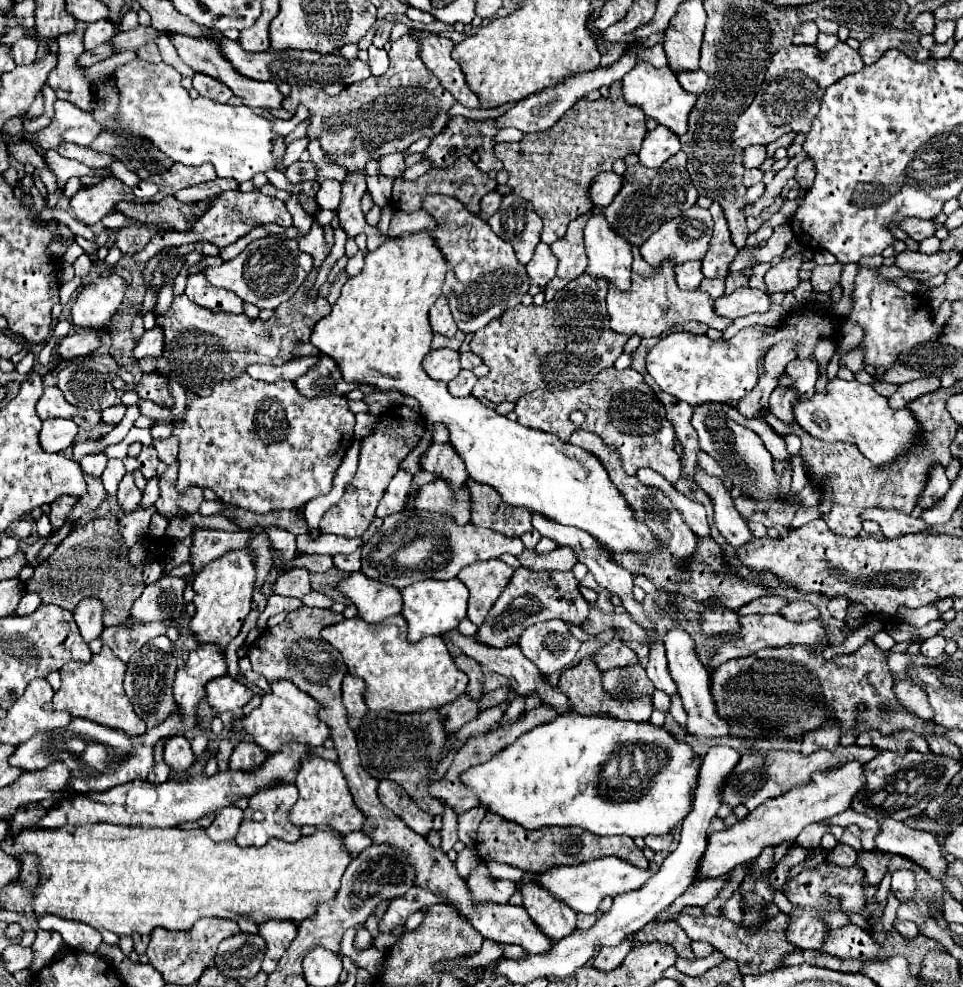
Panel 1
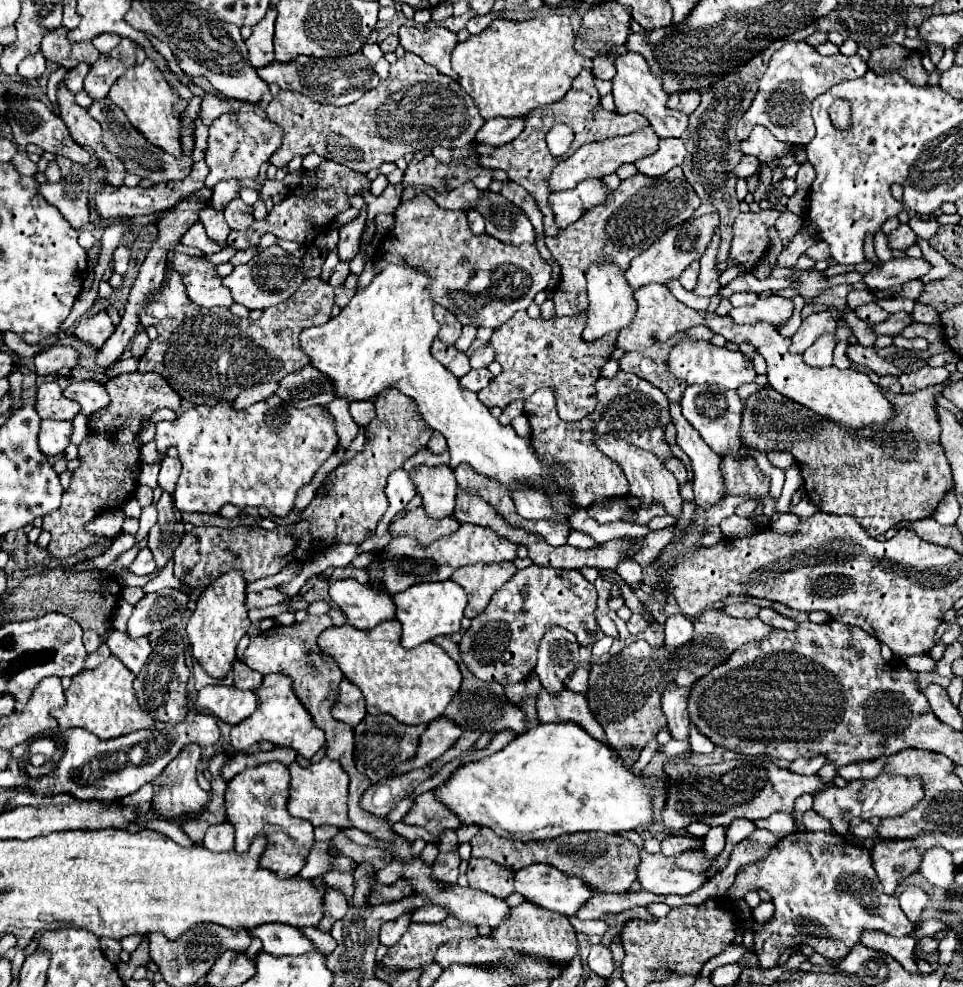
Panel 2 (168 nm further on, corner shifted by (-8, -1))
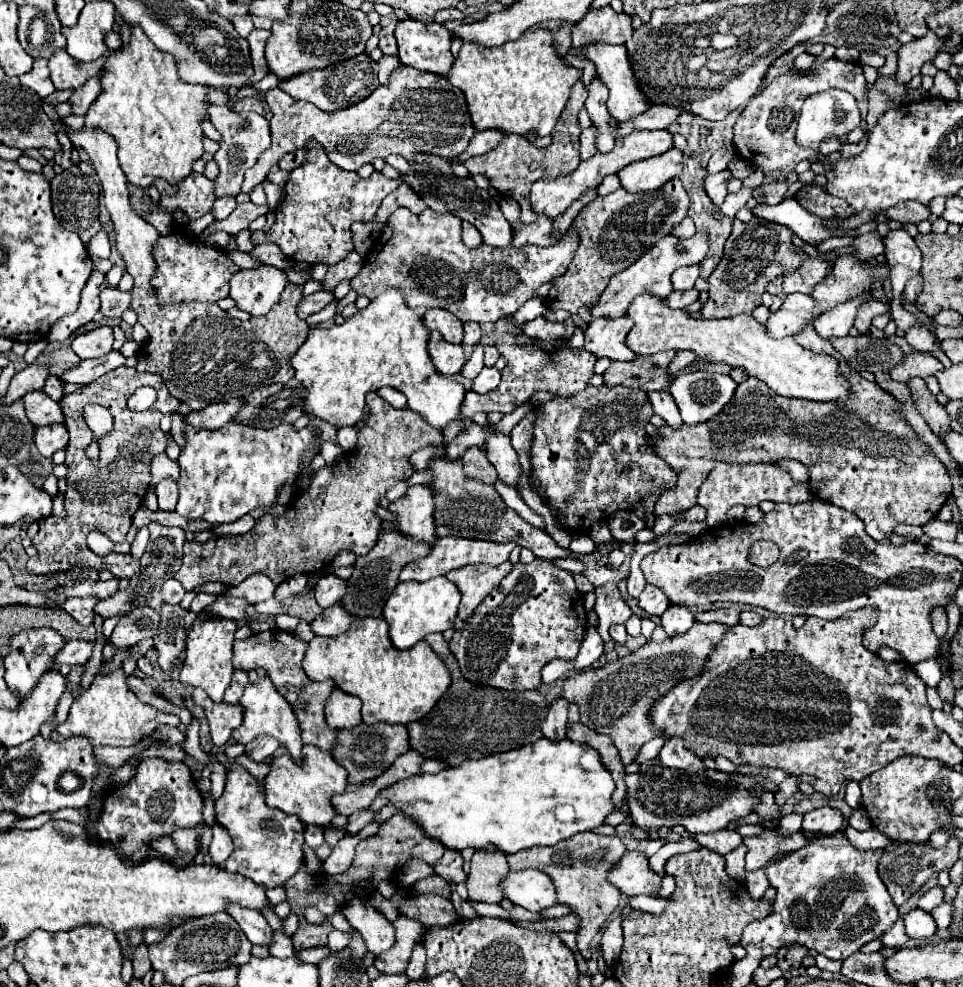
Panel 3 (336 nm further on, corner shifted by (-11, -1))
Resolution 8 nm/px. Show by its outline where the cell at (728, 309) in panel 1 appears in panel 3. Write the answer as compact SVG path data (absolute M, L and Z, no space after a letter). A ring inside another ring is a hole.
M789 294L783 302L783 306L769 314L769 320L763 324L767 328L767 334L773 338L793 336L795 332L803 330L805 324L815 322L819 316L819 306L815 300L807 294Z

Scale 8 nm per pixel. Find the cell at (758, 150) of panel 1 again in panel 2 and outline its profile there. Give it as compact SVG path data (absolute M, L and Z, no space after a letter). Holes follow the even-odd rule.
M744 156L744 158L738 162L738 166L734 168L736 178L748 178L748 176L752 176L752 174L756 172L758 164L760 164L760 160L758 160L756 156Z

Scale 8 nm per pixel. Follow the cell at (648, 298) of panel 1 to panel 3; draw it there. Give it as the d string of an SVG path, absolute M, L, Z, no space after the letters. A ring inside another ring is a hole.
M641 294L631 302L631 308L627 310L627 316L635 320L635 326L627 334L625 344L635 352L635 354L657 354L661 350L693 350L697 356L711 358L713 362L725 362L735 368L745 368L749 376L755 376L763 380L773 392L789 398L805 398L805 400L817 400L817 402L835 402L835 400L847 400L853 398L851 384L849 380L839 372L839 362L833 356L825 354L813 354L811 350L803 348L797 344L791 336L785 336L781 340L769 338L763 332L763 324L759 324L751 314L739 314L731 318L721 318L721 320L693 320L687 310L673 310L665 304L661 296L655 294Z

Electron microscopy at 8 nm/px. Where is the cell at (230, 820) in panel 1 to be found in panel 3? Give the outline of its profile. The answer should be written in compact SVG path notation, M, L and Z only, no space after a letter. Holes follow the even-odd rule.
M215 824L213 826L213 840L211 840L211 846L209 846L209 856L215 864L225 864L225 860L231 856L233 852L233 842L231 842L231 836L229 832Z

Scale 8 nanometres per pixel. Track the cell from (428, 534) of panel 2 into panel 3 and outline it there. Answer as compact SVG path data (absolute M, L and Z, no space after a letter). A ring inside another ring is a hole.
M391 528L387 532L381 532L377 544L373 546L373 550L365 556L359 556L357 562L353 564L353 576L349 578L349 588L347 588L347 596L341 600L343 606L355 614L357 618L365 618L365 616L383 616L383 606L389 598L389 594L393 592L393 588L399 582L399 572L405 564L409 564L411 560L417 560L421 556L427 556L431 552L433 544L425 544L419 542L411 536L405 536L403 532L397 532L397 528Z

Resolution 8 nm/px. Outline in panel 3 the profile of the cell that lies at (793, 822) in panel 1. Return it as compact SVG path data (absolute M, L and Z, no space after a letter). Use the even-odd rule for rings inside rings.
M627 852L621 860L619 866L609 876L615 886L621 888L623 894L627 896L637 896L637 894L647 894L647 896L657 896L661 890L663 876L659 876L655 870L649 866L649 858L645 852Z

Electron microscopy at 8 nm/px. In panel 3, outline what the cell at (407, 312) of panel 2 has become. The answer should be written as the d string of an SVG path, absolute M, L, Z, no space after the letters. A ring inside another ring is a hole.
M387 288L367 308L339 326L335 324L329 330L311 328L307 340L291 358L295 378L309 390L305 412L337 428L353 426L363 418L365 394L391 386L403 392L409 410L417 412L433 428L445 430L451 422L457 422L461 430L471 428L473 420L461 416L467 390L457 378L437 372L427 350L429 334L431 328L407 306L403 292L397 288Z

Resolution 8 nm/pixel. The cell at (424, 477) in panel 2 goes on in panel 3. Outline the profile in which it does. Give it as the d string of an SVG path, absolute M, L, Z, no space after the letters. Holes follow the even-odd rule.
M427 484L411 486L403 498L389 504L397 514L395 528L423 542L435 540L435 492Z

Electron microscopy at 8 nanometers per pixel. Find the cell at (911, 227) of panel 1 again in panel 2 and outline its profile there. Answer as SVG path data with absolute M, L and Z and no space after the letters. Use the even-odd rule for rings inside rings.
M900 224L886 238L888 238L888 248L890 250L904 250L904 248L908 248L908 246L912 246L916 242L916 234L912 232L912 228L908 224Z

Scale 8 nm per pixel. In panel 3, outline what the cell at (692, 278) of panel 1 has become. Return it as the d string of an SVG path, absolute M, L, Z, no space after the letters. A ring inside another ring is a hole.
M691 264L675 270L675 276L671 276L671 282L675 282L675 290L691 290L697 278L699 278L699 266Z

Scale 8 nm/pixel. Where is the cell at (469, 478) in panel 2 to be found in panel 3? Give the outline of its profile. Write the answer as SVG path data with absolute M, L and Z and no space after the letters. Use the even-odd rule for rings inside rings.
M471 446L463 458L461 458L463 466L467 466L467 476L469 478L475 478L475 480L481 480L481 482L489 482L493 478L497 478L497 472L495 468L491 466L491 462L479 452L477 446Z

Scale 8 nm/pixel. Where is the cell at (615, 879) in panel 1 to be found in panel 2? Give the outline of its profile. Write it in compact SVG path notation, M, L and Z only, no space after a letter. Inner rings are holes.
M532 864L532 866L518 870L514 874L514 888L518 894L524 896L524 900L528 900L540 908L548 908L552 912L566 914L566 916L576 914L578 908L594 896L594 892L588 886L584 886L582 880L578 880L574 876L566 876L548 864Z

